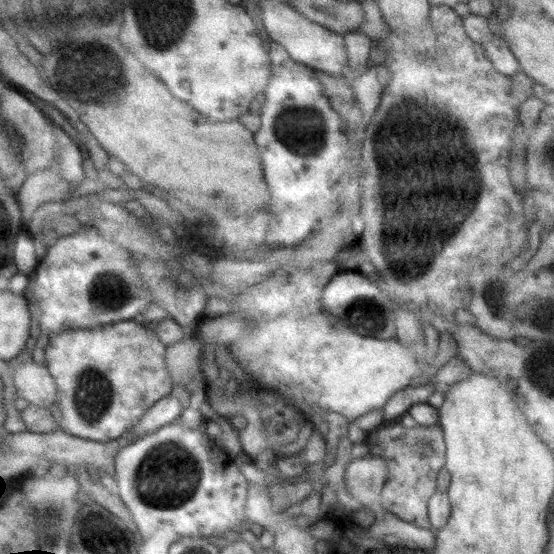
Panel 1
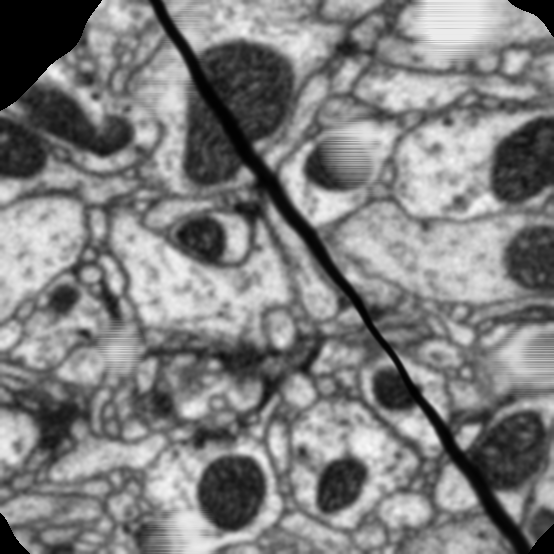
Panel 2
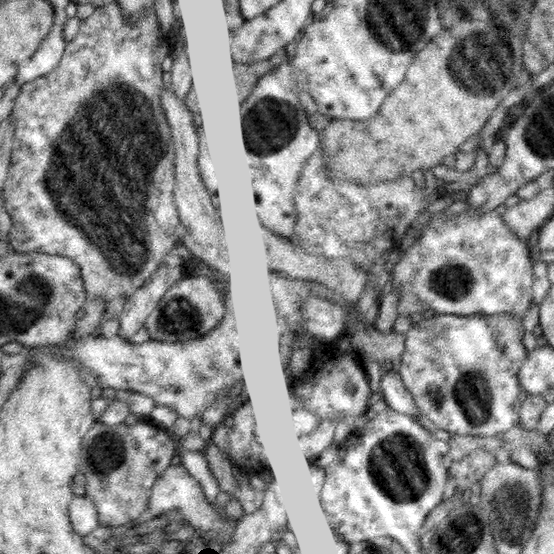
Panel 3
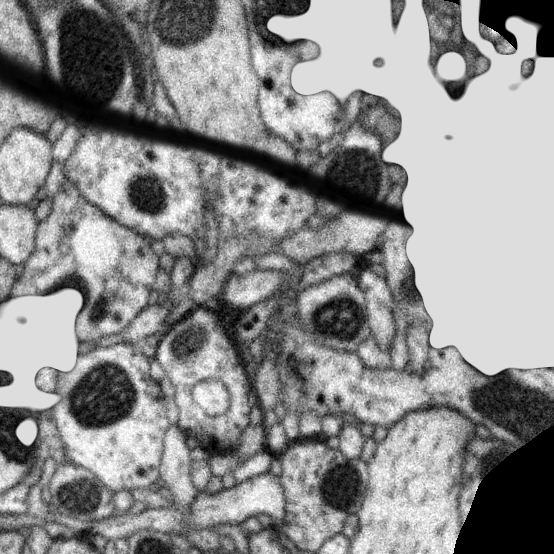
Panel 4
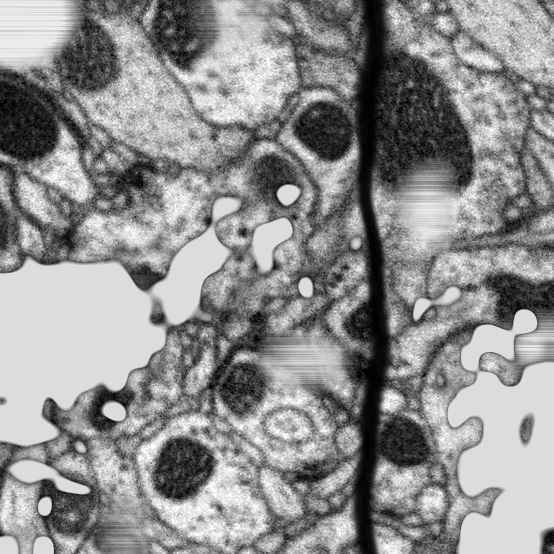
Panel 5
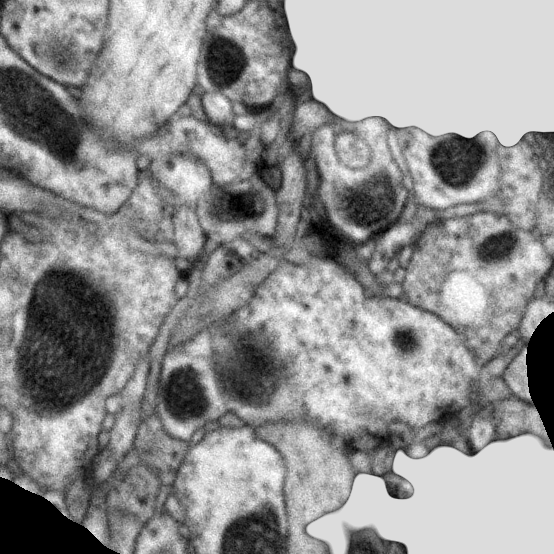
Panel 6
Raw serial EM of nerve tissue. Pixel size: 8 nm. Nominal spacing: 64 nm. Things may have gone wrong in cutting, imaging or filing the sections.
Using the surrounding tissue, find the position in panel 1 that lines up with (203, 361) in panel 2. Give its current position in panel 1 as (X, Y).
(279, 404)

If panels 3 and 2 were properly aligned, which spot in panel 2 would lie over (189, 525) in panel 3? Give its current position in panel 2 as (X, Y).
(67, 405)

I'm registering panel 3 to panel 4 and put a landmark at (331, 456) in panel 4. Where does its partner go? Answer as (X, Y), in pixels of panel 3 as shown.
(130, 428)

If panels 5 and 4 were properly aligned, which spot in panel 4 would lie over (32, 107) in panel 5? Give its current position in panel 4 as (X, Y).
(109, 44)

